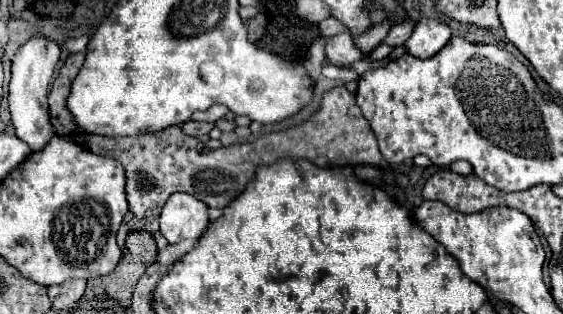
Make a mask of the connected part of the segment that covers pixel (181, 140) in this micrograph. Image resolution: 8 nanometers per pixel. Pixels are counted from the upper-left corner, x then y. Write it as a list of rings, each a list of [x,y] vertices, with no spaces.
[[[84,52],[70,54],[60,68],[58,78],[52,84],[52,92],[48,94],[50,116],[54,130],[58,134],[70,136],[78,142],[84,142],[90,152],[110,156],[122,162],[126,170],[126,194],[130,210],[136,218],[150,218],[160,216],[162,206],[166,204],[168,196],[174,192],[190,192],[192,196],[200,198],[210,208],[224,208],[232,198],[236,198],[246,184],[252,180],[256,166],[274,164],[280,158],[306,158],[322,168],[334,166],[358,166],[358,164],[374,164],[380,168],[390,168],[382,158],[376,136],[372,134],[368,122],[362,118],[362,112],[356,104],[354,94],[346,90],[346,86],[334,86],[322,94],[322,108],[344,108],[344,118],[310,118],[300,124],[300,130],[306,134],[294,134],[294,128],[262,134],[248,144],[236,144],[218,150],[206,150],[202,142],[192,136],[186,136],[180,126],[170,126],[166,130],[154,134],[140,134],[132,138],[108,138],[108,136],[90,136],[78,134],[72,116],[66,112],[66,96],[70,92],[70,84],[76,72],[84,64]]]

